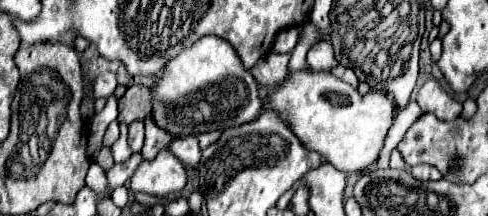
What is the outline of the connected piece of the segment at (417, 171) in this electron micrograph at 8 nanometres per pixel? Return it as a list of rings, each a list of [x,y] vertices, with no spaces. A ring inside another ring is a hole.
[[[429,164],[411,168],[411,174],[413,174],[417,180],[421,180],[421,182],[427,182],[427,180],[439,180],[439,178],[441,178],[441,172],[439,172],[435,166],[429,166]]]

